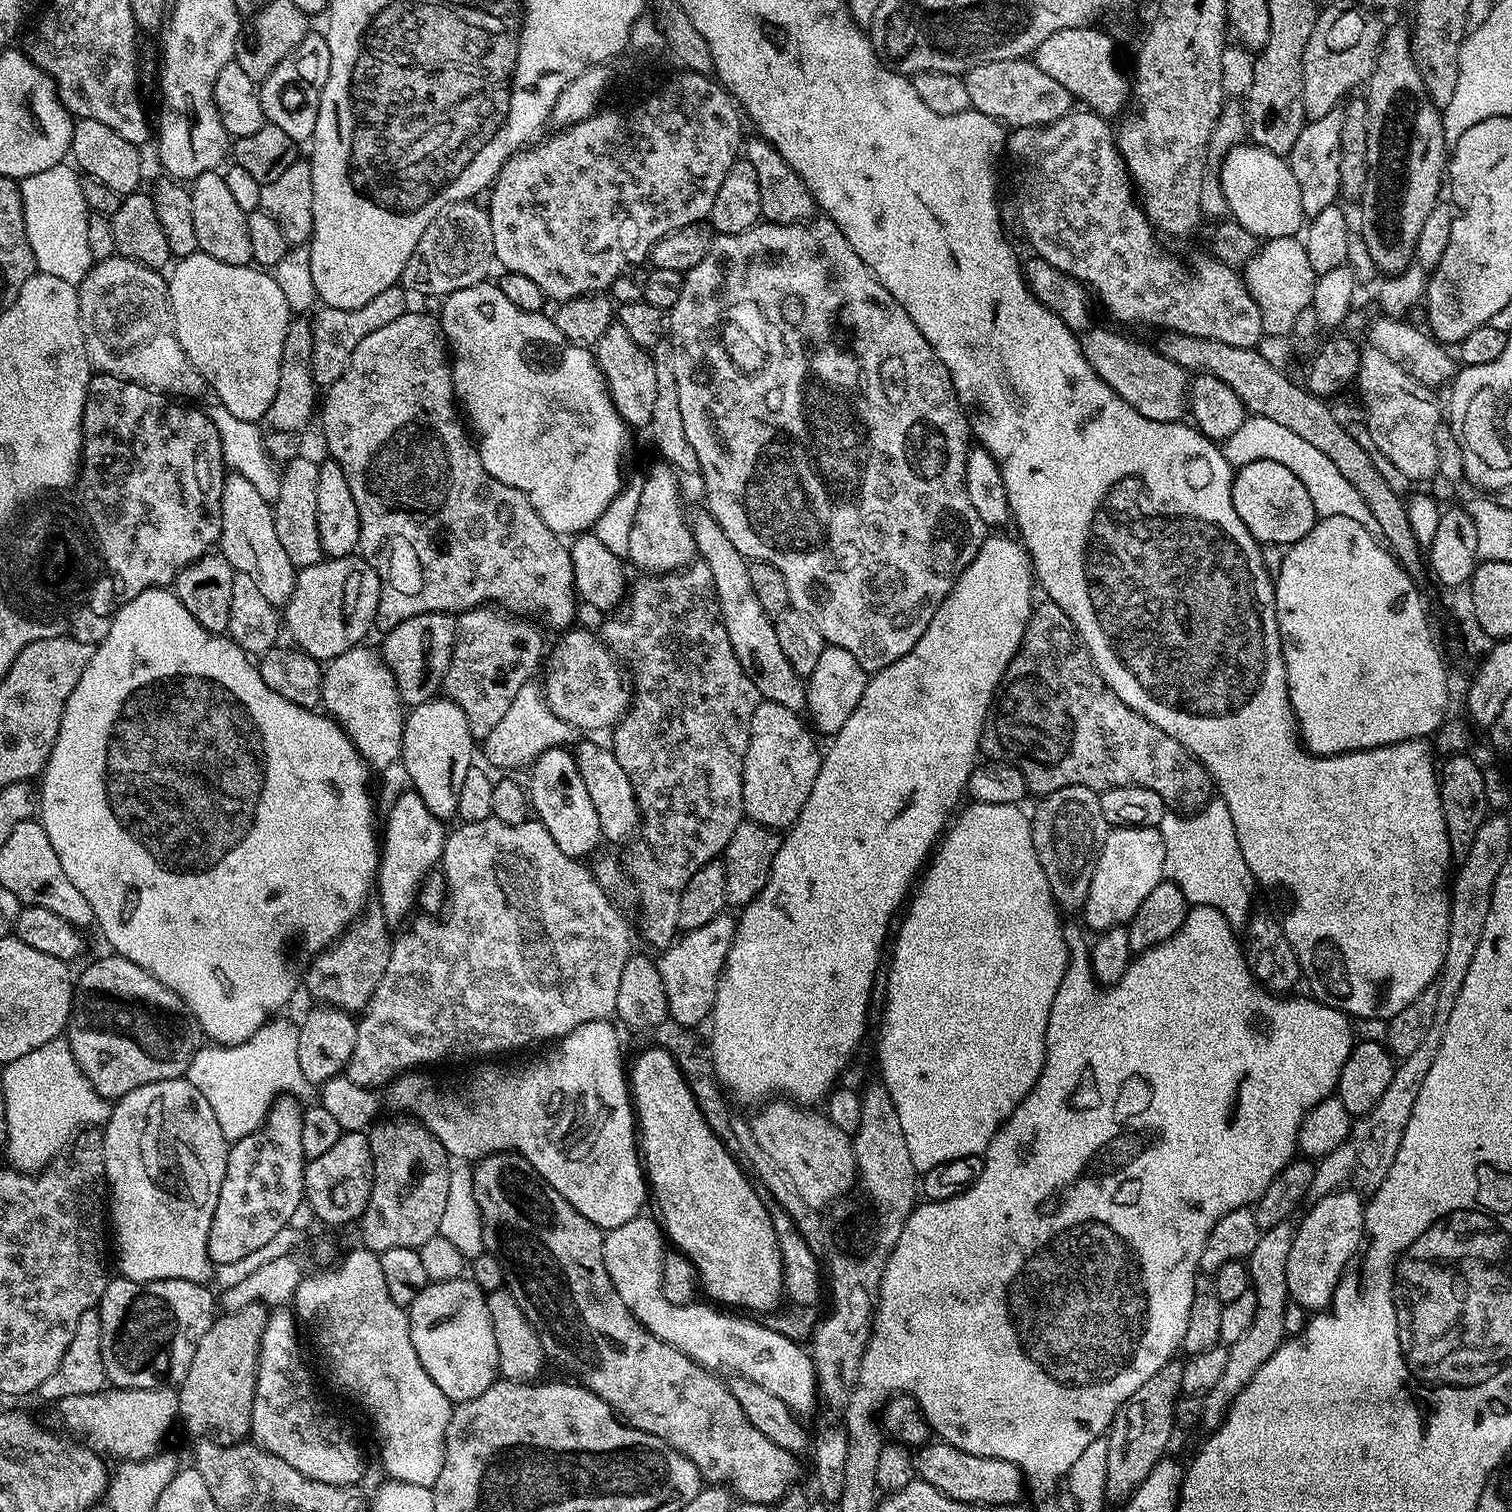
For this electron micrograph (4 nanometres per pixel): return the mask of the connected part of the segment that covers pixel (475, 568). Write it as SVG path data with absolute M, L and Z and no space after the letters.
M409 310L402 314L402 318L394 318L390 326L382 326L382 330L374 330L374 334L366 334L366 338L358 342L346 370L335 382L327 385L325 392L328 393L324 396L320 424L324 427L324 444L328 447L327 455L336 460L338 466L342 466L342 474L346 476L346 486L350 486L354 506L358 508L359 555L374 569L380 579L380 605L376 611L375 623L377 629L393 628L406 618L414 618L418 614L427 612L459 614L484 605L499 606L505 613L515 614L520 618L531 618L543 625L545 629L548 627L568 630L573 627L572 619L576 616L578 595L569 545L563 544L560 541L563 539L558 533L550 530L550 526L546 526L546 522L538 518L538 510L530 506L522 490L514 490L514 486L506 486L506 482L498 482L498 478L494 478L494 474L490 474L490 470L482 466L482 458L477 445L466 431L461 413L458 411L456 394L452 391L450 352L446 347L444 329L441 328L440 321L435 315L427 316L424 312Z

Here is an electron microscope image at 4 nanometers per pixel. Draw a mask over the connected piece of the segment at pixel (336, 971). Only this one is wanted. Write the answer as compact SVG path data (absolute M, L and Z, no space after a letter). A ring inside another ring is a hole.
M378 906L365 907L364 911L348 925L343 936L335 944L324 949L315 957L316 960L308 968L304 980L302 976L302 988L305 988L316 1002L341 1009L349 1014L356 1014L359 1008L364 1008L368 1003L373 1003L377 995L380 979L386 970L386 962L390 962L390 950L392 949L393 937L388 936L390 921Z

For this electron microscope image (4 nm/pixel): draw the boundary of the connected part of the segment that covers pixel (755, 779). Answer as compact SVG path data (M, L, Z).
M765 699L754 710L742 770L744 815L751 823L787 830L798 814L802 814L802 806L806 806L806 798L810 798L822 759L821 749L816 749L817 737L805 721L804 724L786 705L776 700Z

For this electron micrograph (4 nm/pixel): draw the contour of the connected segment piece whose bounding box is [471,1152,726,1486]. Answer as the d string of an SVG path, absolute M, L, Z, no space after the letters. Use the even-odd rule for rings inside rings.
M491 1152L489 1156L483 1157L471 1169L471 1174L474 1198L476 1205L480 1207L480 1221L484 1227L484 1247L489 1253L495 1255L501 1264L501 1270L504 1272L504 1283L514 1294L518 1306L522 1306L522 1314L526 1314L526 1318L534 1326L534 1330L540 1339L545 1361L549 1365L552 1363L558 1371L565 1372L568 1375L565 1377L571 1378L580 1387L588 1388L595 1396L600 1396L603 1400L611 1402L612 1411L625 1424L658 1438L665 1449L685 1456L700 1471L701 1481L705 1485L712 1486L712 1448L726 1448L726 1436L714 1436L714 1374L704 1369L702 1365L695 1364L686 1353L679 1352L672 1345L675 1343L650 1334L643 1324L636 1321L636 1317L632 1315L632 1311L626 1306L626 1302L622 1302L618 1290L614 1290L614 1286L610 1282L610 1274L606 1274L604 1232L602 1229L594 1226L594 1222L590 1222L582 1214L578 1214L578 1210L574 1210L574 1206L570 1206L570 1202L566 1202L566 1198L562 1194L558 1194L558 1190L554 1190L554 1186L550 1186L543 1180L538 1174L538 1170L534 1170L534 1166L530 1166L530 1162L526 1162L526 1158L519 1156L517 1152ZM631 1336L636 1336L636 1344L628 1345L628 1339Z

